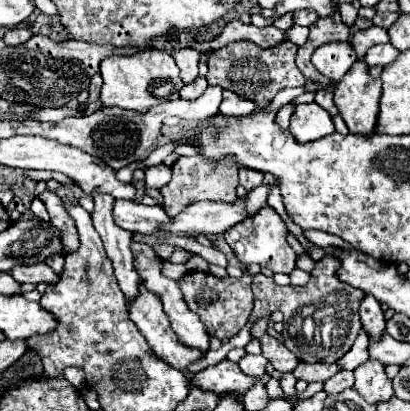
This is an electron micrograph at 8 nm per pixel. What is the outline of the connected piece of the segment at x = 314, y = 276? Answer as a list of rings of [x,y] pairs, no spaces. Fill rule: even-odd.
[[[325,256],[325,260],[319,260],[315,264],[315,270],[311,272],[311,282],[307,286],[277,286],[273,278],[267,278],[263,274],[257,274],[253,278],[253,296],[255,296],[255,308],[251,312],[249,322],[257,322],[259,318],[271,314],[273,310],[281,310],[285,314],[283,320],[283,338],[285,346],[303,362],[325,362],[333,364],[337,362],[349,348],[353,346],[359,328],[359,304],[365,296],[359,288],[349,288],[349,284],[341,284],[337,280],[337,260],[333,256]],[[311,338],[319,338],[317,344],[311,344]]]

